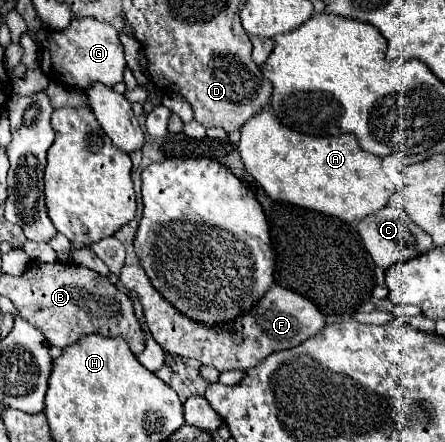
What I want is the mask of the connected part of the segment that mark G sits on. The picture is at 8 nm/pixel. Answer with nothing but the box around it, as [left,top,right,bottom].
[35,16,123,90]

